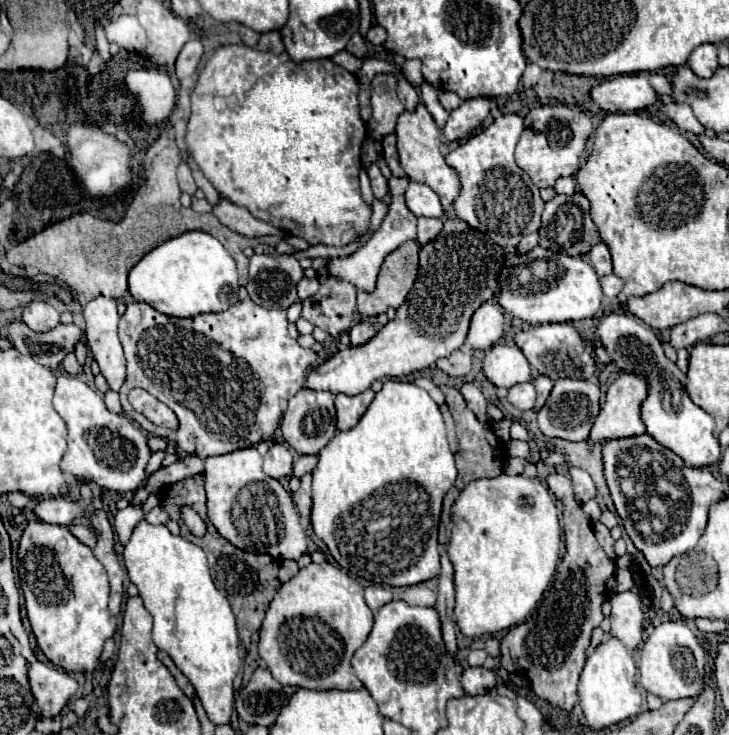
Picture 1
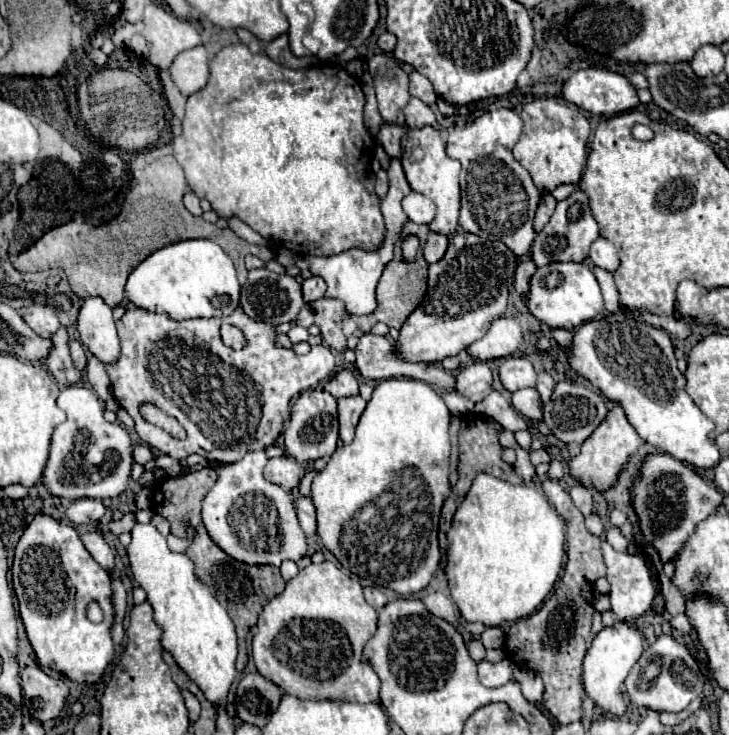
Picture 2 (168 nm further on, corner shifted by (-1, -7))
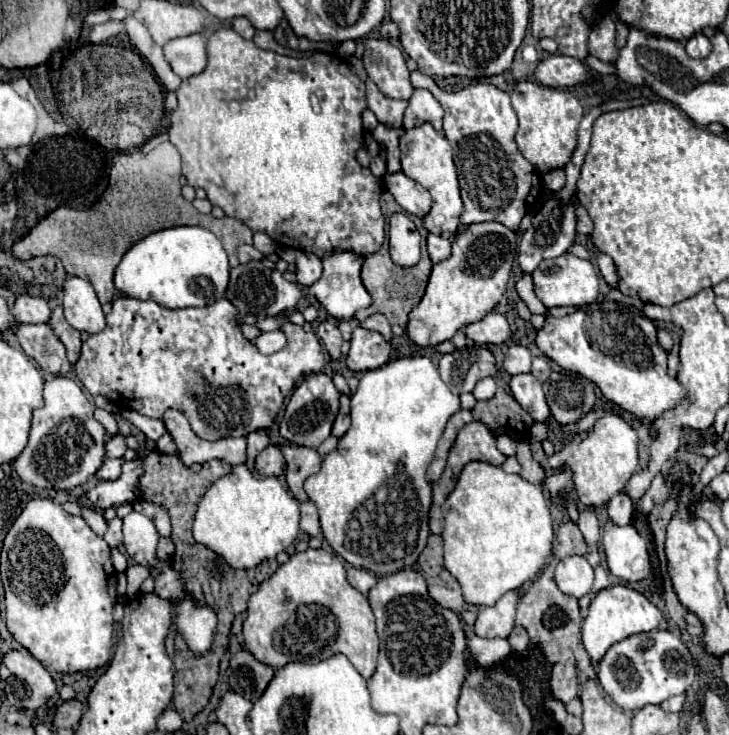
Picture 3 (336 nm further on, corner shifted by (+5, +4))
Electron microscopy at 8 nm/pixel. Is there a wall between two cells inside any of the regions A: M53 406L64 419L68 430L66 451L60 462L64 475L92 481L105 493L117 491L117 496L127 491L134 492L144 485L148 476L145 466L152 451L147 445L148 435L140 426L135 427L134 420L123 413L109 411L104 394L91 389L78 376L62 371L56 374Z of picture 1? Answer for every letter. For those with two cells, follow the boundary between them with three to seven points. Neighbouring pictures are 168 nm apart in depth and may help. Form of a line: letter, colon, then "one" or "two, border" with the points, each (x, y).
A: one

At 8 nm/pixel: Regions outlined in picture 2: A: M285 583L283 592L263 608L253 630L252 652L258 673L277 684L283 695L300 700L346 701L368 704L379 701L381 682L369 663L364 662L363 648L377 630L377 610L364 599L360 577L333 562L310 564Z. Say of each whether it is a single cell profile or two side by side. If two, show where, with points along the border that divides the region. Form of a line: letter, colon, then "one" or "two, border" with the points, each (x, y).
A: one

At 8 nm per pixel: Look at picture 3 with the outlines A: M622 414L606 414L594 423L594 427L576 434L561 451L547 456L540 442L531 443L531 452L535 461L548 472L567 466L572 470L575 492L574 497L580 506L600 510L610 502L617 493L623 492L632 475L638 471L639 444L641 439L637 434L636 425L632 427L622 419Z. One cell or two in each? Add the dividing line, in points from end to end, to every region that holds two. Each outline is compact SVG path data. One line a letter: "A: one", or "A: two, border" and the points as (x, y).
A: one

